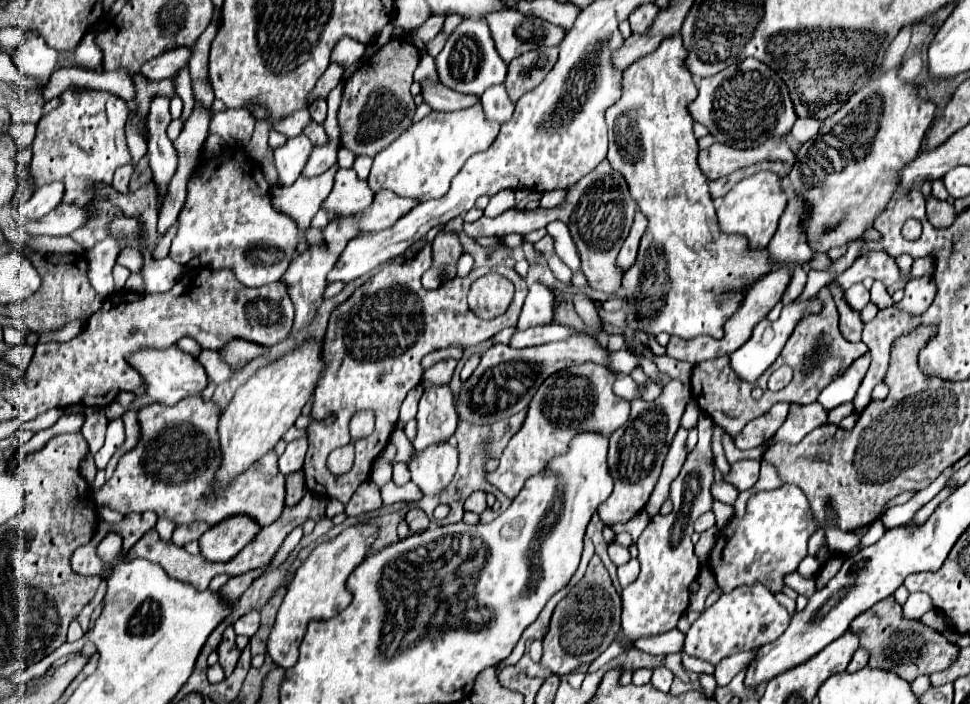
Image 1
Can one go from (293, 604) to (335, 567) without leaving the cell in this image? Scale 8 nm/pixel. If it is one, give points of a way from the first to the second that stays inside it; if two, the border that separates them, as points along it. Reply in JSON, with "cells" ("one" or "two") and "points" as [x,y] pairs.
{"cells":"one","points":[[312,582]]}

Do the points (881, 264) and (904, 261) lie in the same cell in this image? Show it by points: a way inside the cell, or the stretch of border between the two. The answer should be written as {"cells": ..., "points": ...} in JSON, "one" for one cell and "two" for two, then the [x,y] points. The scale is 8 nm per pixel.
{"cells":"two","points":[[887,288],[891,287],[894,283],[900,281],[902,277],[902,275],[900,275],[900,269],[898,269],[898,266],[896,265],[895,258]]}

